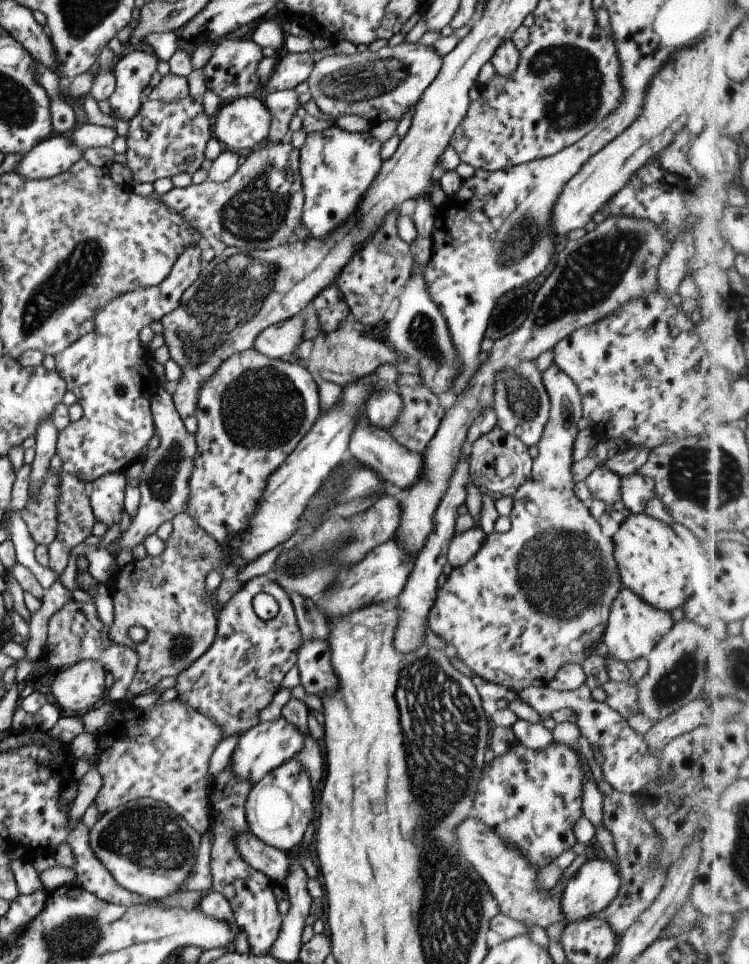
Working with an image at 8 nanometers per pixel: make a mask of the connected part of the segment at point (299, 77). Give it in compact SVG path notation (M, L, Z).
M308 52L285 54L274 66L273 74L265 84L265 95L284 89L294 89L298 84L306 82L313 66L314 62Z

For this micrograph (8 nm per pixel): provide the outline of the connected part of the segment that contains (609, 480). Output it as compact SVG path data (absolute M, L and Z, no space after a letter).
M598 464L584 480L592 500L599 500L605 505L613 505L620 499L620 478L612 474L603 464Z

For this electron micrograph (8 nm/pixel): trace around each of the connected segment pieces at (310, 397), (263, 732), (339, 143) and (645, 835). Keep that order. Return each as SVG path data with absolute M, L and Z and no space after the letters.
M248 349L223 360L213 375L200 385L196 398L193 413L197 419L194 433L196 444L184 513L219 547L229 547L236 537L250 528L250 517L262 498L268 476L283 464L322 413L318 388L299 362L293 364L271 359L254 349Z
M283 716L273 720L273 722L259 721L257 725L245 730L238 736L237 745L231 758L229 758L232 772L237 779L247 780L253 786L267 772L295 757L297 752L301 751L303 744L304 735Z
M332 125L321 132L306 134L305 142L298 150L298 168L302 179L302 226L307 228L309 236L319 241L325 241L343 224L346 224L357 212L364 198L367 188L371 187L380 172L382 160L380 158L381 142L375 140L369 133L349 133Z
M615 790L602 796L602 826L609 831L613 837L615 847L615 858L619 867L620 888L617 896L609 902L606 908L597 912L595 919L603 920L616 936L621 936L625 930L637 919L637 916L655 900L659 894L667 871L651 870L649 860L657 854L659 840L653 834L653 826L645 820L645 816L639 812L636 799L633 795L625 795Z

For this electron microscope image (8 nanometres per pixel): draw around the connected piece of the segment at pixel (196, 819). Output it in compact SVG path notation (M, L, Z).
M178 699L148 708L135 708L129 700L112 705L113 712L109 714L107 722L92 734L96 745L96 769L102 777L103 785L93 802L98 812L107 813L128 801L150 797L167 804L174 814L185 820L201 836L208 830L208 787L205 775L210 756L222 740L219 726Z

